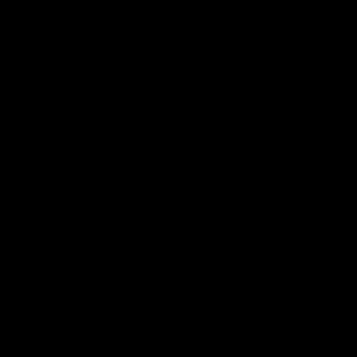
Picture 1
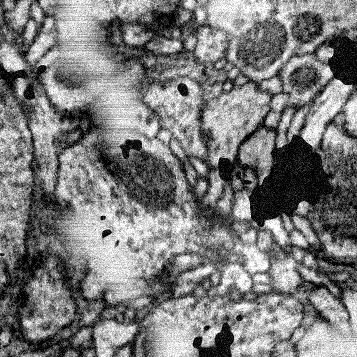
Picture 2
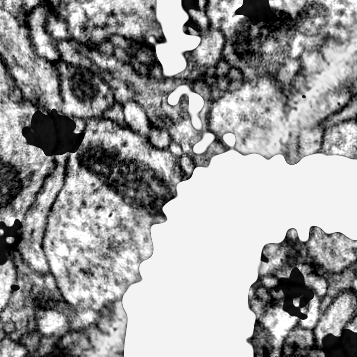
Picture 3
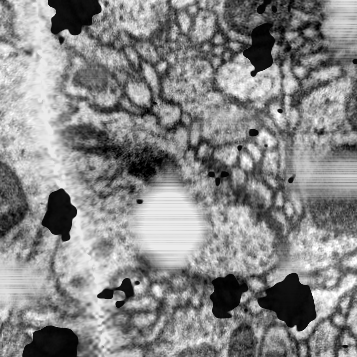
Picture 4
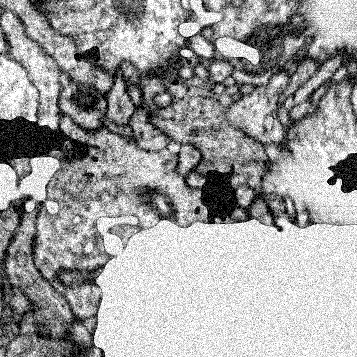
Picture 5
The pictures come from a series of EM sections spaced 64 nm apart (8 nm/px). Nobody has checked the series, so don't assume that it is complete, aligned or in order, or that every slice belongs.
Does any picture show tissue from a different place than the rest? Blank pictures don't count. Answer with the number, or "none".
none

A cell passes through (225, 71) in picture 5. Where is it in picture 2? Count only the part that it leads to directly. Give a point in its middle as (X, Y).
(212, 43)

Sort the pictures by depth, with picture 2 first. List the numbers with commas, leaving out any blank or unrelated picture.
2, 3, 4, 5

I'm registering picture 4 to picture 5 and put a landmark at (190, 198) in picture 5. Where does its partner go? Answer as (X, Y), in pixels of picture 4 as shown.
(198, 168)

